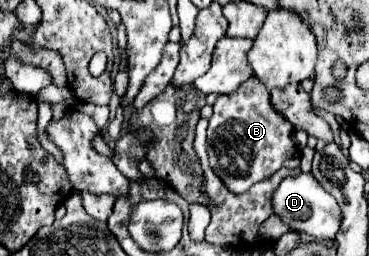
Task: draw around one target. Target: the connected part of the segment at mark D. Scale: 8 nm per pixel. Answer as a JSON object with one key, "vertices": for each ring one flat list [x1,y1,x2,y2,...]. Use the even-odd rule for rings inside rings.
{"vertices":[[298,174,298,176,286,176,280,186,274,190,272,196,272,212,290,226,290,230,304,232,316,240,320,238,334,238,336,230,340,228,342,214,338,208,338,202,334,196,330,196,312,174]]}

